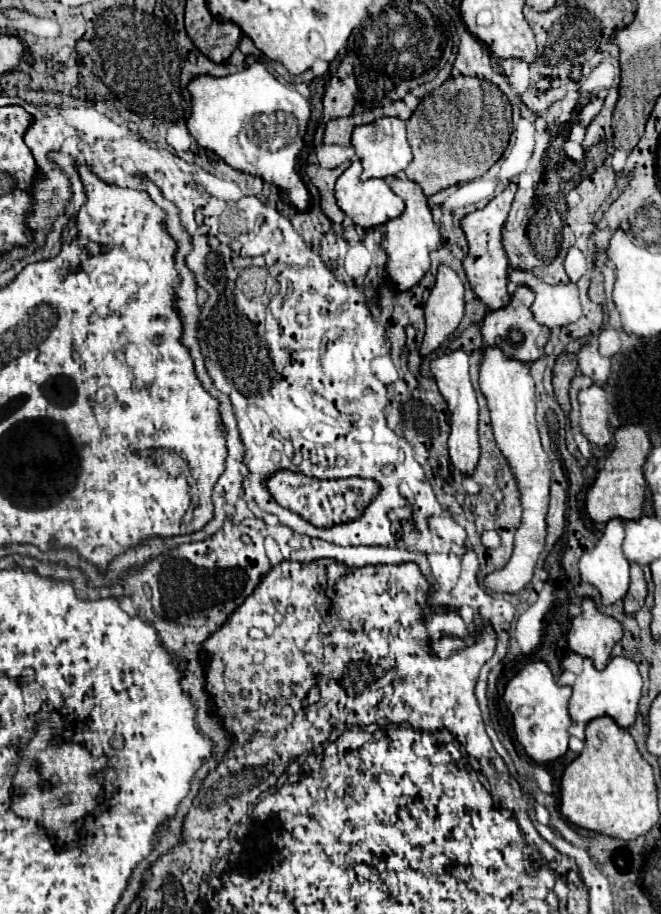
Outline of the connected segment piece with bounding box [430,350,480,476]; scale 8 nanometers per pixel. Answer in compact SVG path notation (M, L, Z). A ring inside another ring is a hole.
M462 350L444 354L430 362L430 370L432 370L438 390L446 398L448 410L452 414L452 420L450 420L452 432L448 438L450 460L452 460L454 468L458 468L462 474L470 476L480 458L480 442L478 442L478 402L476 402L476 392L470 382L470 374L468 374L468 354Z

